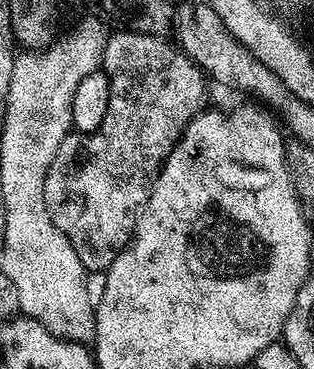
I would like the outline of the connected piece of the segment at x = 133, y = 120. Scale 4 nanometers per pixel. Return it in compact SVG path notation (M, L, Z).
M117 29L105 40L103 70L109 76L111 101L107 101L107 117L97 131L70 133L59 145L43 185L47 213L51 221L71 241L86 272L106 272L133 237L137 216L149 200L165 158L173 151L186 124L206 106L205 83L207 76L176 42L146 31Z

